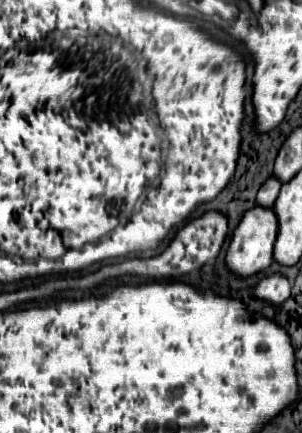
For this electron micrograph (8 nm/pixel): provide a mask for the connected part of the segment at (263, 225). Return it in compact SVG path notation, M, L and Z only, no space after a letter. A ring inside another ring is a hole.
M260 206L248 210L232 234L230 246L226 250L226 268L238 278L248 278L258 272L264 272L272 264L272 248L276 232L278 232L278 220L272 210L264 210Z

